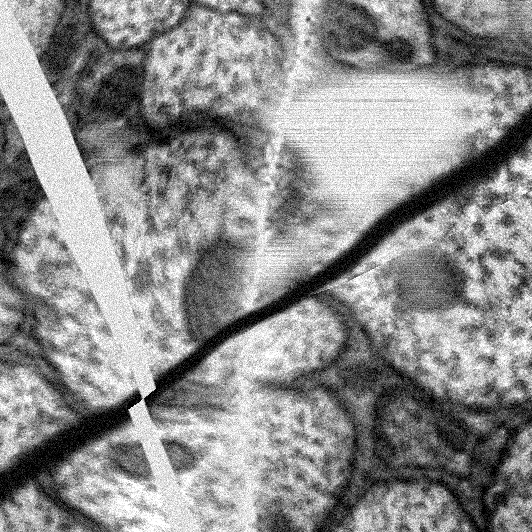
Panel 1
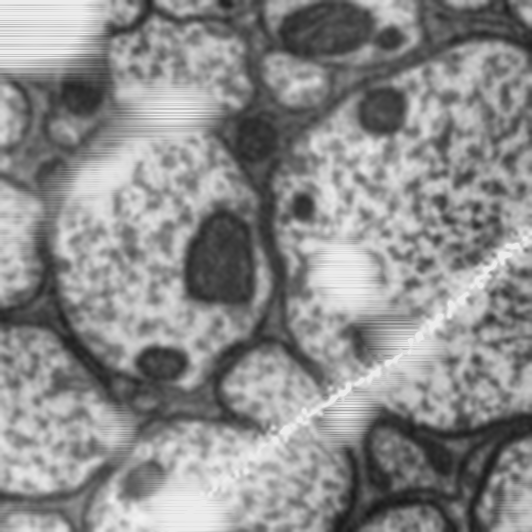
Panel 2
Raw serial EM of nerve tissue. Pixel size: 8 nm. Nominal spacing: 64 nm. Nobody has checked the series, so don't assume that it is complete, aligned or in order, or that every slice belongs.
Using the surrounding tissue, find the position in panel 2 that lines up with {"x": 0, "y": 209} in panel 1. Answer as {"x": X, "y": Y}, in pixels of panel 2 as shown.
{"x": 39, "y": 187}

